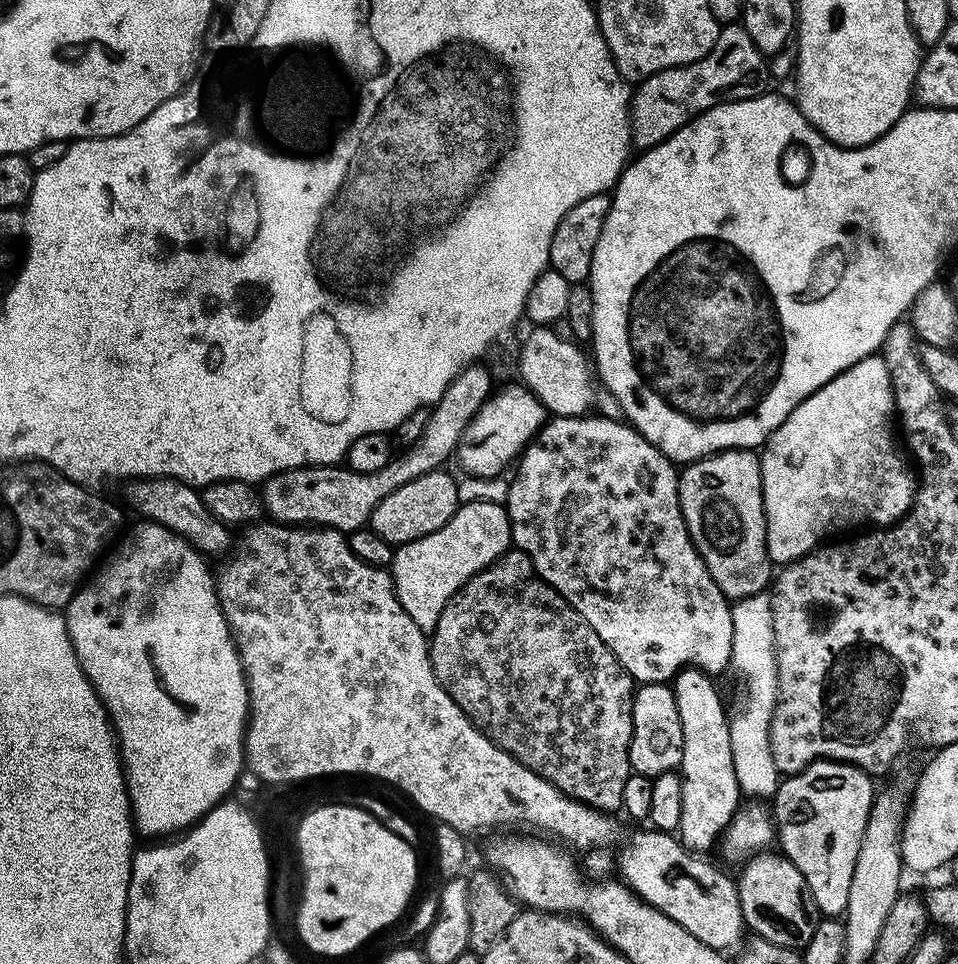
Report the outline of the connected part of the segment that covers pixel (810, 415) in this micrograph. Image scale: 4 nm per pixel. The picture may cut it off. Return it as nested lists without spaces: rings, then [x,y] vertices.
[[[873,354],[865,360],[859,360],[854,366],[850,366],[844,372],[839,372],[830,382],[826,382],[814,394],[810,394],[797,408],[772,432],[764,441],[762,451],[759,453],[760,473],[762,474],[762,490],[764,491],[764,513],[766,514],[766,546],[768,556],[773,565],[783,566],[791,564],[793,560],[800,560],[808,552],[813,551],[821,543],[823,536],[831,532],[840,532],[851,524],[864,524],[869,520],[872,526],[891,526],[897,520],[902,519],[912,507],[912,501],[916,494],[917,481],[914,472],[908,469],[904,461],[905,453],[896,449],[896,440],[892,437],[892,424],[894,420],[894,405],[892,394],[891,376],[888,373],[887,364],[883,355]]]

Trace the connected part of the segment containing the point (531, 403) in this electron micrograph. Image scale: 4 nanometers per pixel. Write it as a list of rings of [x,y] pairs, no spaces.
[[[517,386],[498,392],[484,401],[460,439],[458,460],[460,456],[461,466],[476,476],[498,475],[508,463],[511,465],[523,453],[546,423],[546,410],[542,402],[527,388]]]

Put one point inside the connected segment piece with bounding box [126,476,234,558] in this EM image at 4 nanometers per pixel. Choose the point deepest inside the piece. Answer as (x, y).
(180, 507)

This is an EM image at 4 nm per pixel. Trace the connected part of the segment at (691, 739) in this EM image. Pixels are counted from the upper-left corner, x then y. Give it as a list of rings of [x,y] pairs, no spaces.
[[[686,667],[676,673],[670,684],[678,702],[678,722],[682,722],[682,758],[678,769],[682,779],[682,806],[678,838],[695,854],[707,853],[706,850],[719,841],[724,827],[742,803],[728,730],[730,716],[724,713],[724,700],[716,683],[701,668]]]

